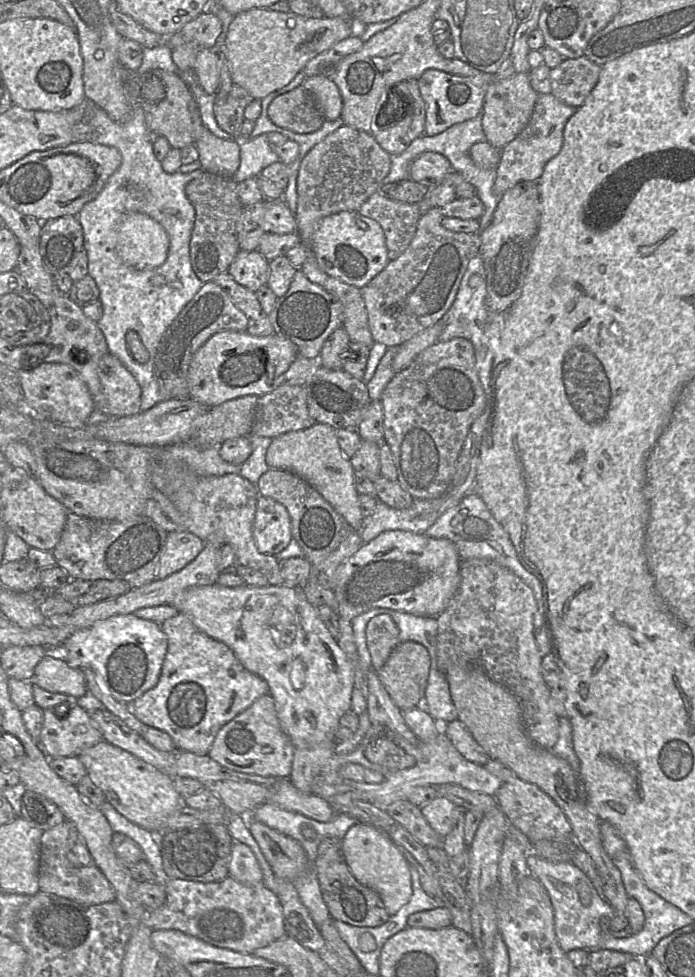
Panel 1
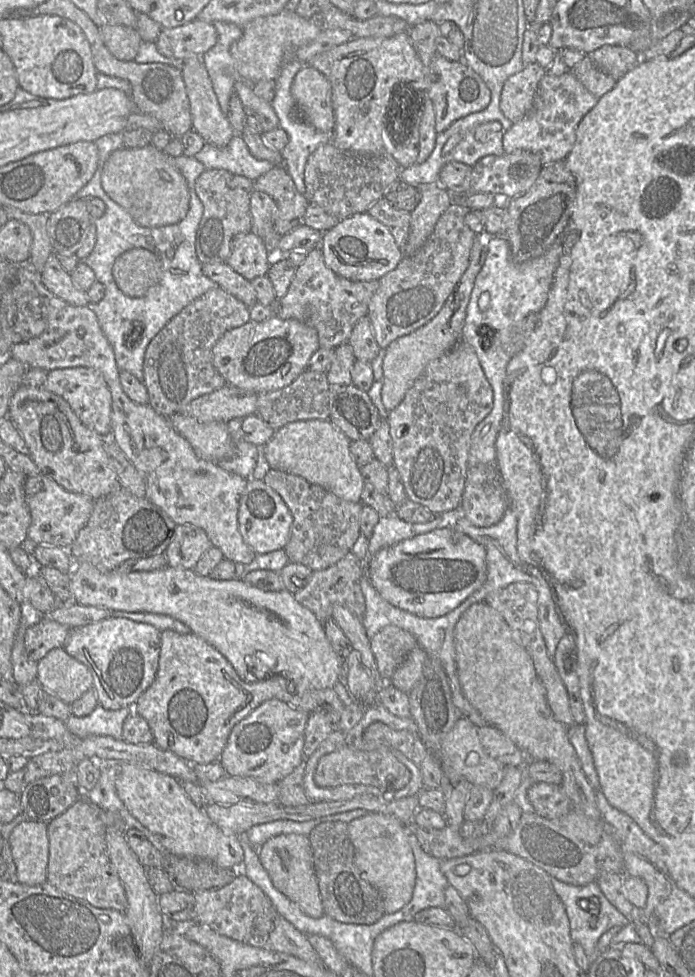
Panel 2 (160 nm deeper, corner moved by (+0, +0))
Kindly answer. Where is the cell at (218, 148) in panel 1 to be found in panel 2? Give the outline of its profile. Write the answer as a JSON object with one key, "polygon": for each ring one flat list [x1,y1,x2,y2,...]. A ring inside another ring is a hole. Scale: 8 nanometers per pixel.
{"polygon":[[188,55,181,62,176,64,180,67,186,95,190,103,192,130,200,134,207,144,219,148,227,146,237,133,234,131,230,122,227,120,226,115,220,108,201,55]]}

